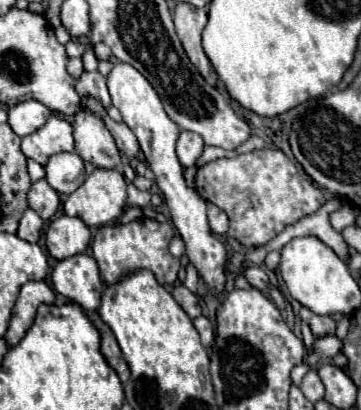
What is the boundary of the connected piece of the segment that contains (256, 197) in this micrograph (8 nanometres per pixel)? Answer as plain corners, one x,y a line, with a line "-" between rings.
277,147
273,149
255,149
243,155
237,155
233,159
217,159
215,163
207,163
197,169
197,179
195,179
195,191
209,203
217,205
223,209
229,217
229,237
235,237
241,245
245,247
261,247
269,243
273,237
277,237
289,223
299,221
305,215
315,213
323,203
325,195
321,189
309,179
301,177
293,161

